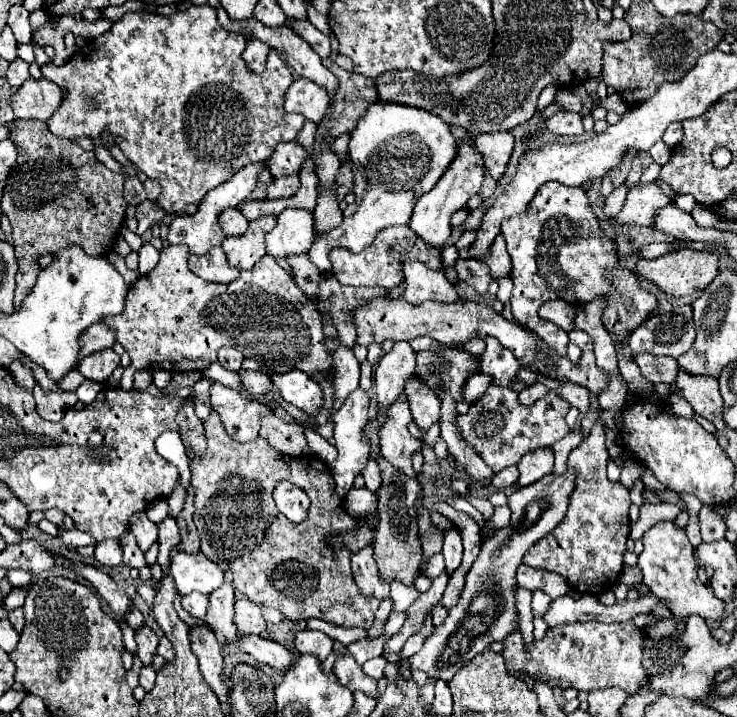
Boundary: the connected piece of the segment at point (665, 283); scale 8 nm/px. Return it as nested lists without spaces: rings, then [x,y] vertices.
[[[683,249],[679,253],[671,255],[661,255],[657,259],[641,259],[637,263],[637,275],[643,279],[653,281],[657,287],[661,287],[665,293],[681,297],[681,295],[691,295],[697,289],[703,289],[713,281],[717,275],[717,253],[709,251],[693,251],[693,249]]]

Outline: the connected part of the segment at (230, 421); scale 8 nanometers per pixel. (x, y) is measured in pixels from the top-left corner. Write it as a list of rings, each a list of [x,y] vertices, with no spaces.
[[[213,383],[209,391],[209,405],[215,409],[225,425],[225,431],[235,441],[251,441],[259,431],[259,417],[273,413],[267,405],[243,399],[239,391]]]

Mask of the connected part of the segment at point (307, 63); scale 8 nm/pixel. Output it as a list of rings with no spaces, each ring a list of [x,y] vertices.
[[[219,6],[217,9],[217,19],[219,19],[219,23],[227,29],[227,31],[235,31],[235,33],[239,33],[239,29],[241,31],[251,31],[259,41],[263,41],[263,43],[267,43],[269,47],[275,47],[275,51],[279,53],[279,55],[283,55],[283,59],[287,61],[287,65],[291,65],[301,77],[307,77],[307,79],[311,79],[311,81],[315,81],[317,85],[321,85],[321,87],[325,87],[327,91],[329,91],[329,95],[333,97],[333,93],[335,93],[335,87],[337,87],[337,81],[335,81],[335,75],[321,63],[321,57],[311,49],[311,45],[303,39],[303,37],[299,37],[289,25],[281,25],[281,27],[265,27],[263,23],[259,23],[257,19],[253,19],[253,21],[243,21],[243,23],[235,23],[235,21],[231,21],[229,19],[229,15],[227,15],[227,11],[223,9],[223,7]]]

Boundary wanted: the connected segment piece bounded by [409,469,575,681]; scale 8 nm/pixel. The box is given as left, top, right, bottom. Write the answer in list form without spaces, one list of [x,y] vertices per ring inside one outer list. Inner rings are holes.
[[[567,469],[561,475],[541,477],[531,485],[517,489],[509,497],[509,527],[499,529],[495,537],[483,541],[481,553],[475,559],[471,571],[467,573],[465,589],[461,593],[459,603],[449,609],[449,617],[445,619],[445,623],[435,627],[433,635],[425,639],[423,649],[411,657],[411,669],[425,671],[433,679],[451,681],[453,675],[477,653],[481,653],[489,643],[503,641],[503,637],[507,637],[515,629],[515,625],[519,623],[515,607],[515,571],[521,565],[525,551],[559,525],[567,511],[573,489],[575,469]]]

